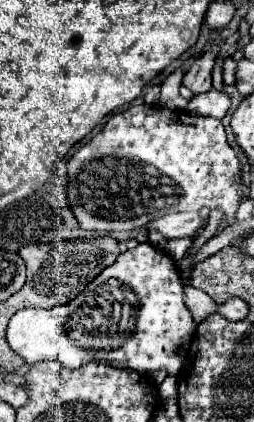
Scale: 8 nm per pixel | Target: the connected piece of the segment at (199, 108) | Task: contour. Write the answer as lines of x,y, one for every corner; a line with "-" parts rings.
208,90
204,94
196,94
188,106
186,112
194,112
198,116
214,116
214,118
224,118
224,114
230,108
230,98
228,94
220,92
220,90

